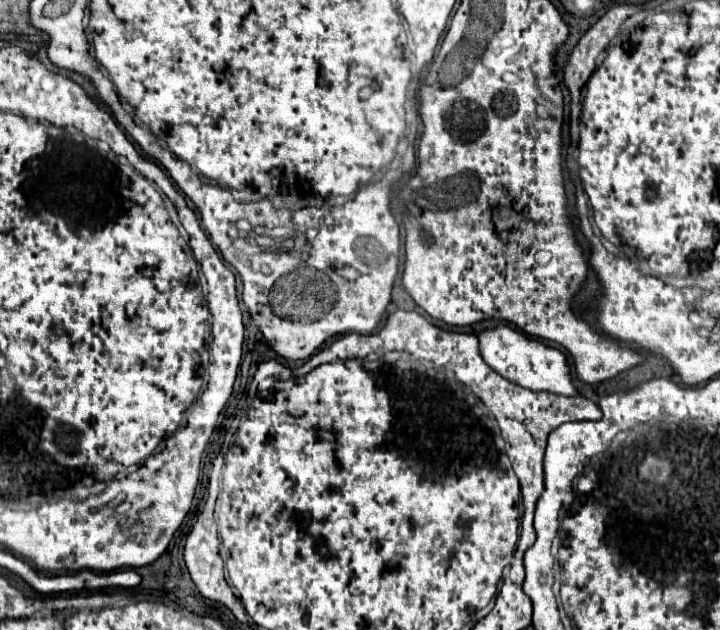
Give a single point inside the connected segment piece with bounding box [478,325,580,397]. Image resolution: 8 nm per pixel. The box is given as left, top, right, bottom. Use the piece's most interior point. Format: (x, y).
(527, 362)

